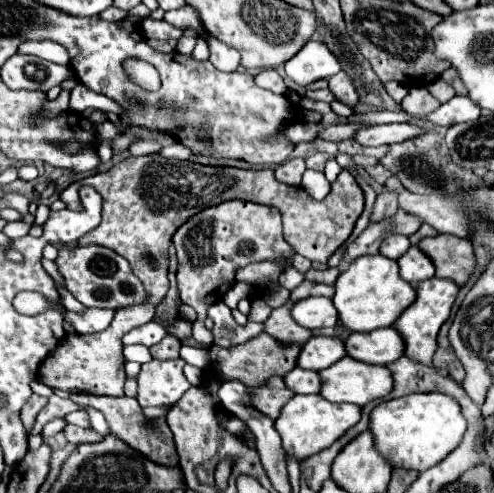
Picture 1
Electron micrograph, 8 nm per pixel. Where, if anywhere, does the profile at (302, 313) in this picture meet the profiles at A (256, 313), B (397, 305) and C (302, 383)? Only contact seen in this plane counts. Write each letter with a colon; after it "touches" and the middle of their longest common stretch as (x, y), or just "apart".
A: apart
B: touches (335, 310)
C: apart

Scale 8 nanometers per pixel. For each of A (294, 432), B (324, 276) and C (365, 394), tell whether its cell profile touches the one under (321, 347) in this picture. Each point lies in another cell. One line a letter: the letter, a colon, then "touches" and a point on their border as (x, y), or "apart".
A: apart
B: apart
C: touches (332, 364)

